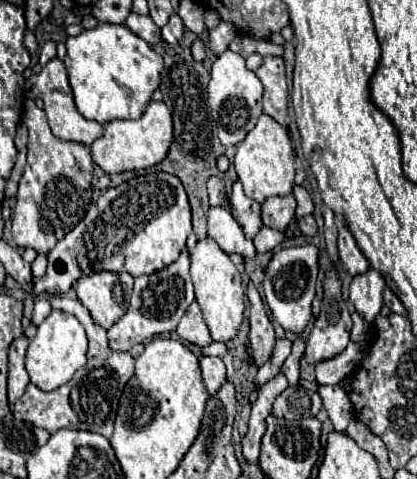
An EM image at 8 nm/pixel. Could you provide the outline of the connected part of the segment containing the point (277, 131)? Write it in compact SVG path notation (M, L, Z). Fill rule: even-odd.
M261 115L257 125L247 133L245 141L237 145L235 153L235 171L239 181L243 183L245 195L257 203L265 203L269 197L285 197L291 195L295 167L293 167L293 145L287 137L285 127L275 123L269 115Z

